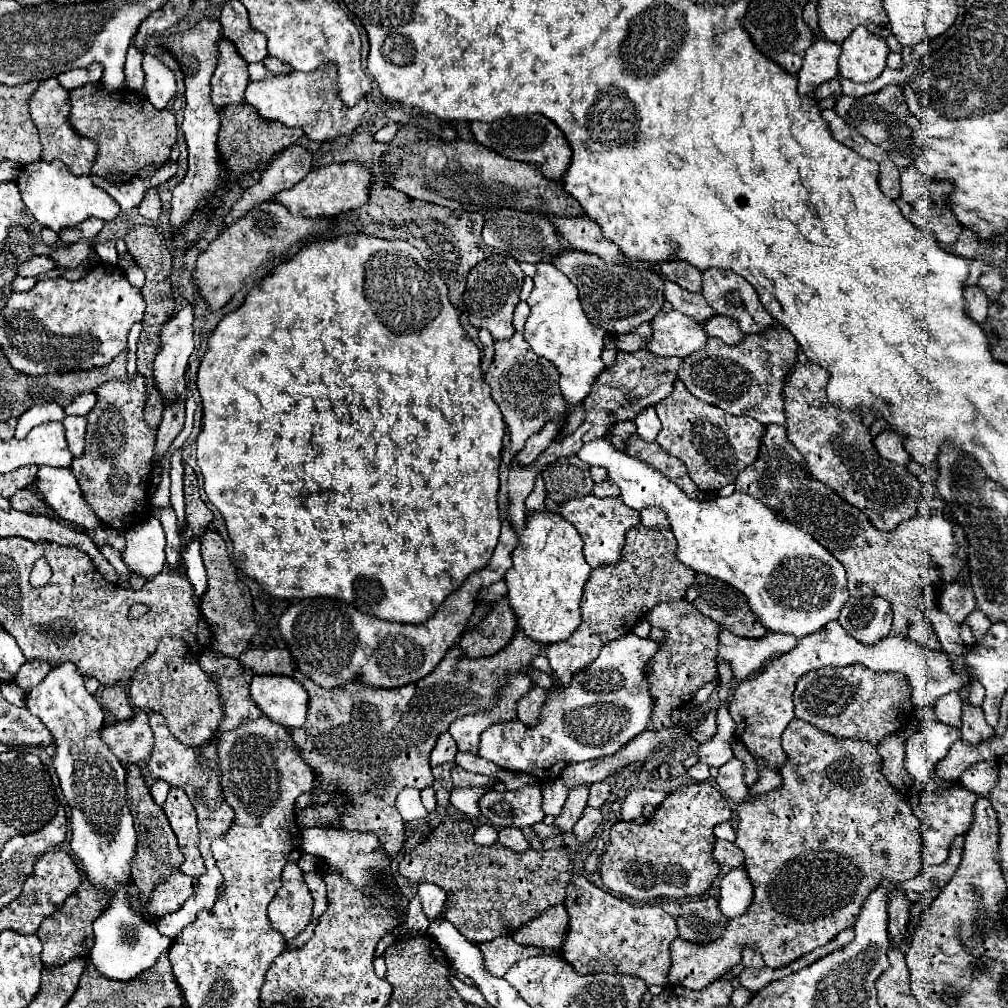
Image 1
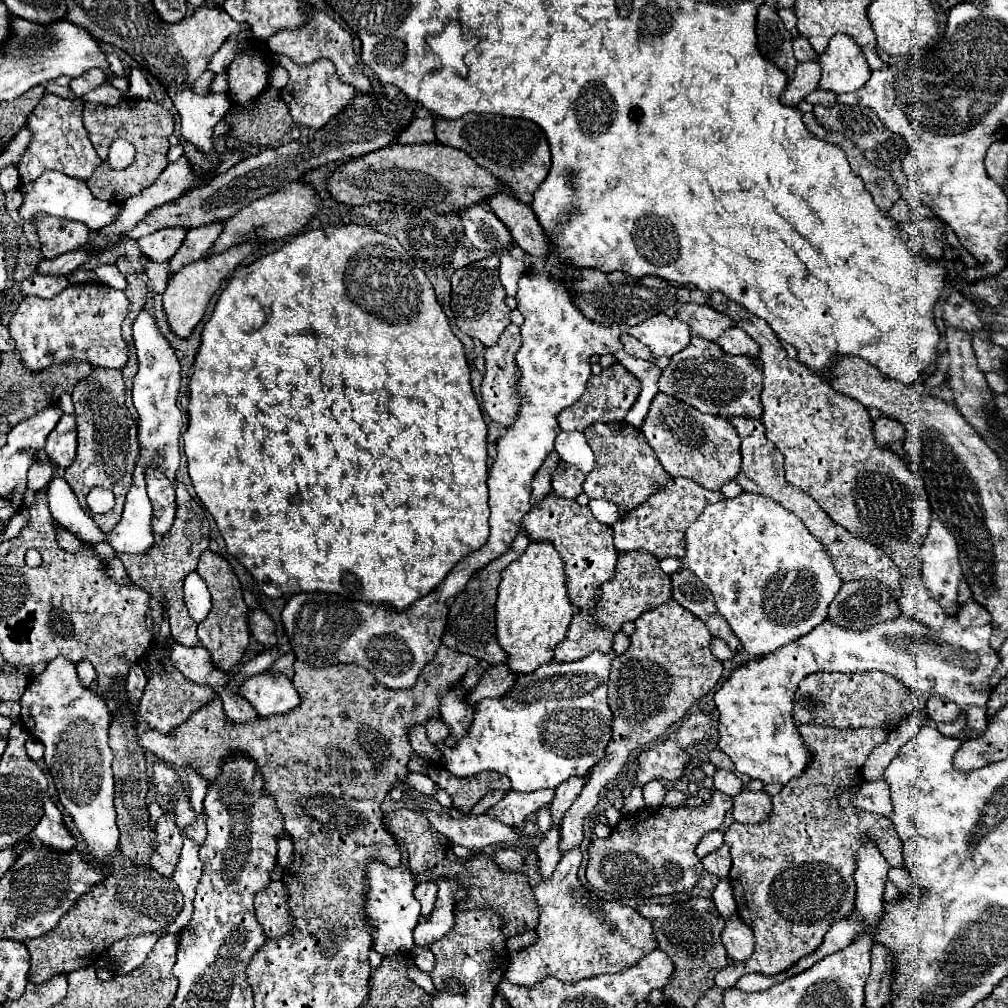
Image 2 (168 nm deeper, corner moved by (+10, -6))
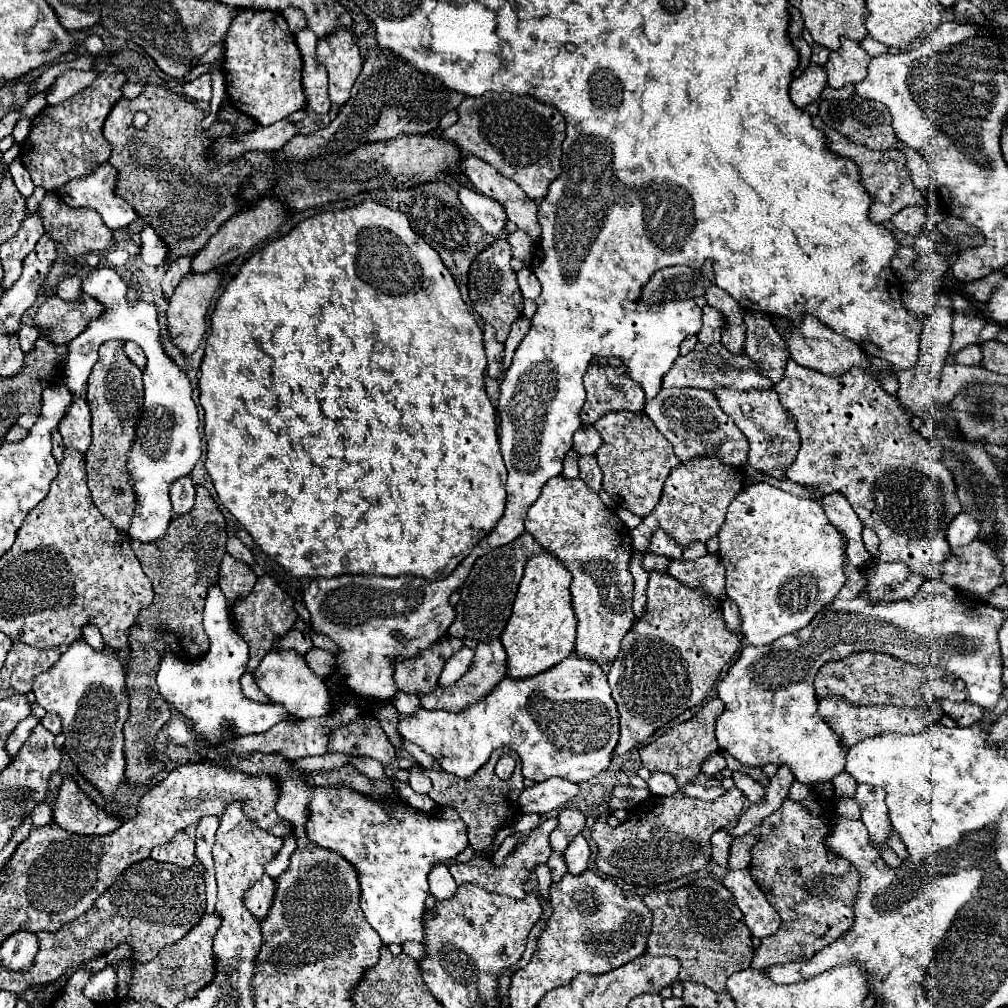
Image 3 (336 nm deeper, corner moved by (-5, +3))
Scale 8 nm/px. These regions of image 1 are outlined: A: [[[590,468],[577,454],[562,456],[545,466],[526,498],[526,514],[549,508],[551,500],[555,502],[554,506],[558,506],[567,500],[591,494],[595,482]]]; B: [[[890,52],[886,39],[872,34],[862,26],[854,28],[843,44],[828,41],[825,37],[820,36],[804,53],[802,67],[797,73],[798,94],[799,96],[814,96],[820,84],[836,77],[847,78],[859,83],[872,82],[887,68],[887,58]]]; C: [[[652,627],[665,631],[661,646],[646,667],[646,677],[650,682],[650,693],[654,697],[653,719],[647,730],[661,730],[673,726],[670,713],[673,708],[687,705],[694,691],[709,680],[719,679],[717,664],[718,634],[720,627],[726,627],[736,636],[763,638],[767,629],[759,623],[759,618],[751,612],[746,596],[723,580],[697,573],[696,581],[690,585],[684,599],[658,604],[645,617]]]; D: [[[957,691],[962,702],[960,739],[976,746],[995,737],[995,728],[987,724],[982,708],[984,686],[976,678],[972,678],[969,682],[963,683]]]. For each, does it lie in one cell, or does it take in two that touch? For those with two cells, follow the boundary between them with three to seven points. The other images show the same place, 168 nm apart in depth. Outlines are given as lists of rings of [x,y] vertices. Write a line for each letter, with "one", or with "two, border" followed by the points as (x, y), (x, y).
A: two, border (540, 474), (544, 485), (545, 498), (548, 502)
B: two, border (841, 44), (841, 52), (837, 57), (839, 76)
C: two, border (684, 599), (697, 611), (714, 619), (721, 626)
D: two, border (970, 681), (967, 699), (973, 705), (981, 707)

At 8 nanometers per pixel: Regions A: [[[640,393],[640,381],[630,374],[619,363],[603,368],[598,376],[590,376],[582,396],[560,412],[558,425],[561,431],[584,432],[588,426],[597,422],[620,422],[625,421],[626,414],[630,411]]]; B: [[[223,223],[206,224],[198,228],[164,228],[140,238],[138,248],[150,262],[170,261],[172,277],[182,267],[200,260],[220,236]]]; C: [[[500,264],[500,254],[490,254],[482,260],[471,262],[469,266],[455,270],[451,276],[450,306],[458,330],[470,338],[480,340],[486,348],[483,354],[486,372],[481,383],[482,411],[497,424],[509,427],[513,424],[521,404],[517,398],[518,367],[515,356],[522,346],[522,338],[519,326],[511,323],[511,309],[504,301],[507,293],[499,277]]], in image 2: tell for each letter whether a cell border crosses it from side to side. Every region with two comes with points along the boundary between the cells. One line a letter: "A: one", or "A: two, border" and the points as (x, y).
A: one
B: two, border (187, 231), (181, 244), (169, 260)
C: two, border (511, 323), (498, 336), (486, 348)

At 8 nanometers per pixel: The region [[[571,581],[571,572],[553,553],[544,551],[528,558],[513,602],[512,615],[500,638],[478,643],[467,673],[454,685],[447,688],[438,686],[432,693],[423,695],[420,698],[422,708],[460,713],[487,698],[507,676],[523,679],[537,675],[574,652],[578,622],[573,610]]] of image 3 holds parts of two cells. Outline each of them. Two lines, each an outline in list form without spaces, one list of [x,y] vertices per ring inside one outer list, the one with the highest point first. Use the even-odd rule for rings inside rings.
[[[544,551],[528,558],[512,615],[499,638],[507,653],[509,677],[523,679],[537,675],[574,652],[578,622],[573,610],[571,581],[571,572],[553,553]]]
[[[492,639],[478,644],[478,647],[474,650],[473,663],[471,663],[467,673],[459,681],[456,681],[454,685],[447,688],[438,686],[432,693],[423,695],[423,698],[420,698],[422,708],[428,710],[441,709],[448,713],[460,713],[466,707],[475,705],[475,703],[487,698],[487,695],[495,689],[495,686],[503,679],[506,679],[508,676],[507,653],[505,648],[503,648],[501,640]]]

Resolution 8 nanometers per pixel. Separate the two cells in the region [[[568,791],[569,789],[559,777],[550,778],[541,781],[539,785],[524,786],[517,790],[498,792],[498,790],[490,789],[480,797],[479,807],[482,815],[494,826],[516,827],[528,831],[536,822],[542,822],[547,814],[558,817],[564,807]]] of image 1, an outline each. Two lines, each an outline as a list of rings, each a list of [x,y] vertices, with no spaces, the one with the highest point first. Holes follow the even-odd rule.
[[[559,777],[541,781],[539,785],[544,794],[542,795],[544,814],[558,817],[564,807],[569,789]]]
[[[540,785],[524,786],[506,792],[490,789],[480,797],[479,807],[482,815],[494,826],[528,831],[547,815],[542,808],[542,795]]]

